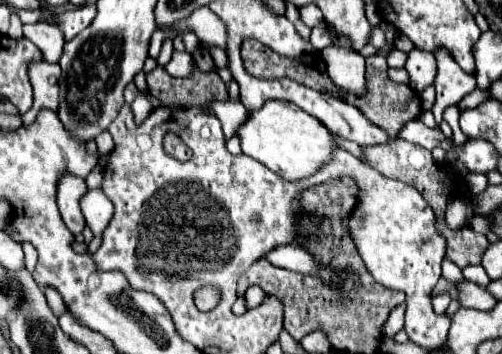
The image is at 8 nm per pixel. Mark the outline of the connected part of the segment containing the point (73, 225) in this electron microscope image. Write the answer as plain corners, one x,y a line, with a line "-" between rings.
66,175
66,179
58,183
58,207
60,207
66,227
74,235
82,233
86,227
84,215
80,211
80,199
86,195
86,191
88,187
84,179
70,179
70,175

